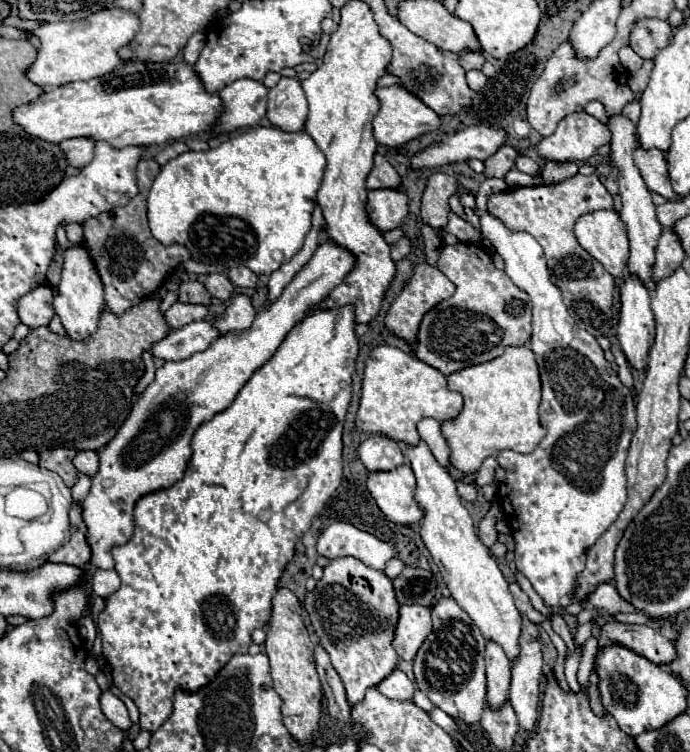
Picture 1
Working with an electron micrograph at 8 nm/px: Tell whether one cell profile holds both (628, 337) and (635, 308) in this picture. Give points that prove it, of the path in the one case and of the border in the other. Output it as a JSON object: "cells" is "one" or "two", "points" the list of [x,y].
{"cells":"one","points":[[629,323]]}

